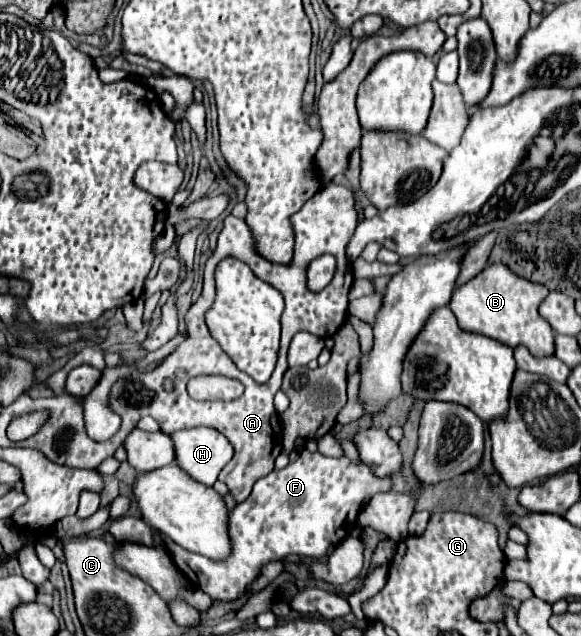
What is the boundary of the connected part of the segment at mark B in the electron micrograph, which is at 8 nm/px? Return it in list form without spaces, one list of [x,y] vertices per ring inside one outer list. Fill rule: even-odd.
[[[494,263],[454,291],[450,309],[456,315],[460,329],[464,331],[488,335],[490,339],[496,339],[512,349],[524,345],[534,357],[552,357],[554,331],[538,313],[544,297],[548,297],[548,289],[544,285],[516,277],[506,265]]]

